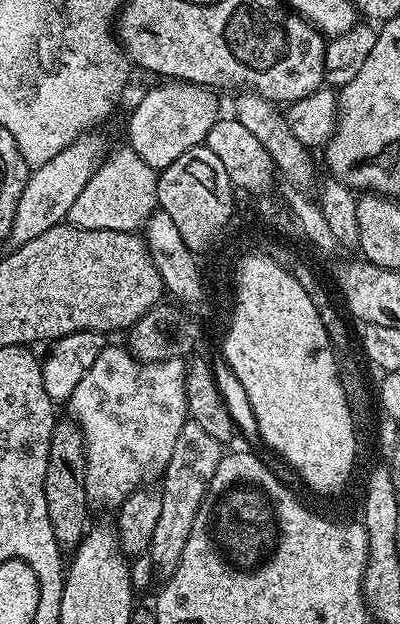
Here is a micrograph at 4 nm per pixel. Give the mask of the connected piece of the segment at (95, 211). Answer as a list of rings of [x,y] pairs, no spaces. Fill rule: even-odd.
[[[123,148],[109,155],[84,184],[84,192],[72,204],[69,225],[85,230],[119,230],[134,232],[158,210],[159,171],[150,167],[134,150]]]

